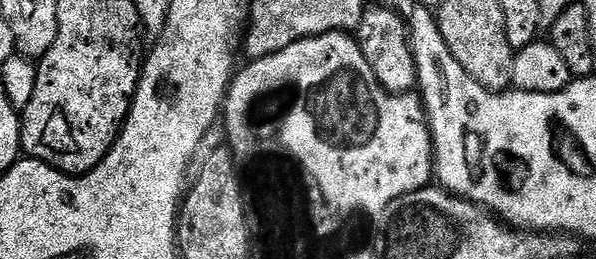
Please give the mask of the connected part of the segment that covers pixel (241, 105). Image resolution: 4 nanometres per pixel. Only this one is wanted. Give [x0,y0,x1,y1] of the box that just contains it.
[221,32,436,213]

